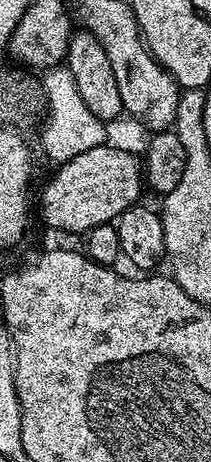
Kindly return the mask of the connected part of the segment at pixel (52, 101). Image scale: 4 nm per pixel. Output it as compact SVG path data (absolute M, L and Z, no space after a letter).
M57 67L47 70L46 73L46 120L42 125L42 153L45 158L56 161L55 163L63 163L74 159L74 155L82 155L82 151L90 151L94 147L105 144L104 129L105 122L98 119L98 115L94 115L94 111L90 111L90 107L86 107L85 100L78 93L78 86L74 83L74 75L70 75L70 71L66 67Z

